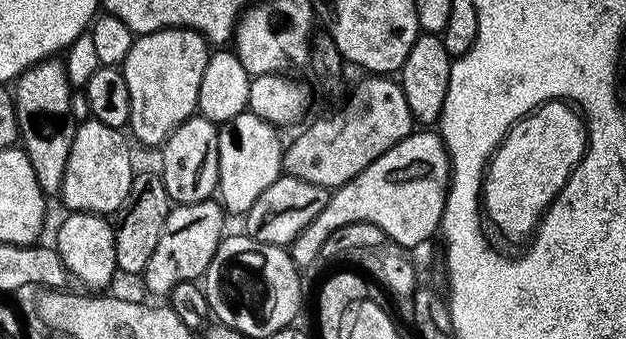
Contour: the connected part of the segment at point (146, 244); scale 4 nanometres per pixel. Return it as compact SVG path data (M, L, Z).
M137 171L134 175L129 196L118 213L115 223L116 260L121 273L141 275L145 270L161 234L164 233L165 220L172 207L167 189L164 188L161 173Z

